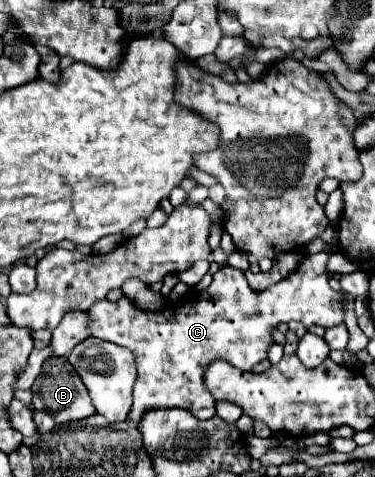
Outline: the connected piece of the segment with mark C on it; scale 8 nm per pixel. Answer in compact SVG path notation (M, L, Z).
M328 253L306 255L294 273L270 285L264 291L252 291L244 273L226 265L206 289L194 291L186 303L166 305L158 311L144 311L126 297L118 303L100 301L88 309L90 337L112 341L126 347L136 357L138 377L134 385L134 403L130 419L138 423L150 409L186 409L198 419L216 415L216 403L202 383L208 363L222 357L238 369L250 371L256 363L268 359L268 347L274 343L272 329L280 323L300 321L304 327L334 327L344 321L344 313L336 307L336 291L328 285L326 263Z

